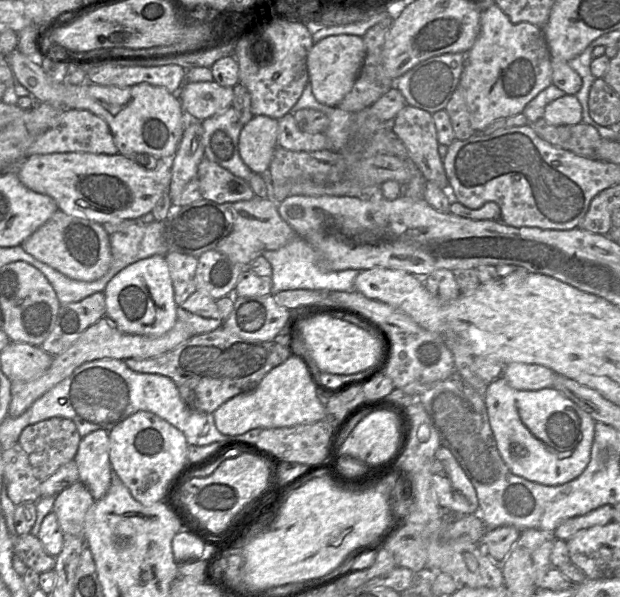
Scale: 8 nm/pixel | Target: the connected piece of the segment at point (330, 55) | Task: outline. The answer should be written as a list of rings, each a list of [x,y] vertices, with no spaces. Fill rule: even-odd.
[[[332,35],[315,43],[307,55],[309,84],[318,102],[337,106],[351,91],[365,59],[363,38],[355,35]]]

